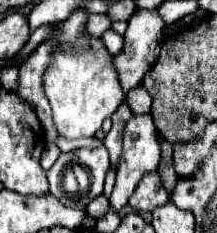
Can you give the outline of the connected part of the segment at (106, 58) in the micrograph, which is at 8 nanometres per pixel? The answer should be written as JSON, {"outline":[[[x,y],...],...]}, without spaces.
{"outline":[[[94,34],[88,50],[64,50],[60,54],[52,54],[52,66],[44,70],[44,92],[50,100],[58,132],[68,140],[94,136],[104,118],[110,118],[112,112],[116,112],[116,108],[124,102],[124,92],[112,62],[112,54],[102,38]]]}

